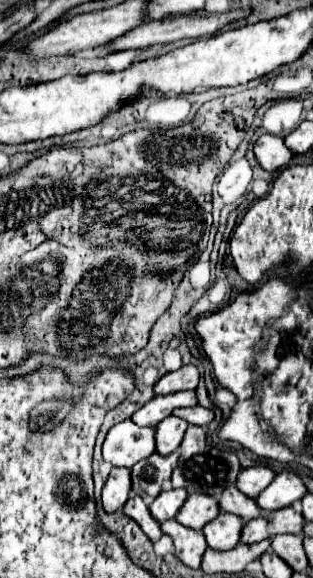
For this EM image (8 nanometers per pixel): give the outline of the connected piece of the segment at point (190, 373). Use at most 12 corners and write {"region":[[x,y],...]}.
{"region":[[182,365],[156,383],[156,395],[196,389],[200,373]]}

